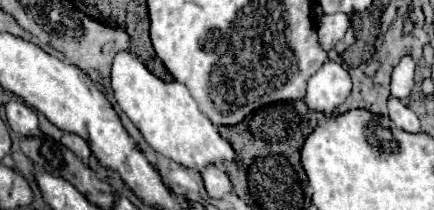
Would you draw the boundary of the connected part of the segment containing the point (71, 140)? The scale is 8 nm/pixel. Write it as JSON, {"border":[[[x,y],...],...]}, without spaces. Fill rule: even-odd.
{"border":[[[64,135],[62,139],[60,139],[60,143],[64,145],[64,147],[68,147],[72,153],[76,153],[84,163],[88,163],[88,157],[90,157],[90,147],[88,147],[88,143],[82,139],[82,137],[78,137],[78,135]]]}

